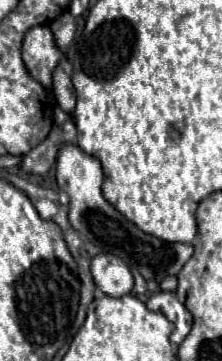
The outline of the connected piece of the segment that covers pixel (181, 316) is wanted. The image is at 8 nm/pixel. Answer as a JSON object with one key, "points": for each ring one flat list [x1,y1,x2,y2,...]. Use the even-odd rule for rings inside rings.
{"points":[[159,291,153,293,147,301,147,309,163,313,171,323,173,323,173,333,171,333,171,343,179,345,187,333,191,331,193,317,187,307,181,303,175,292]]}

